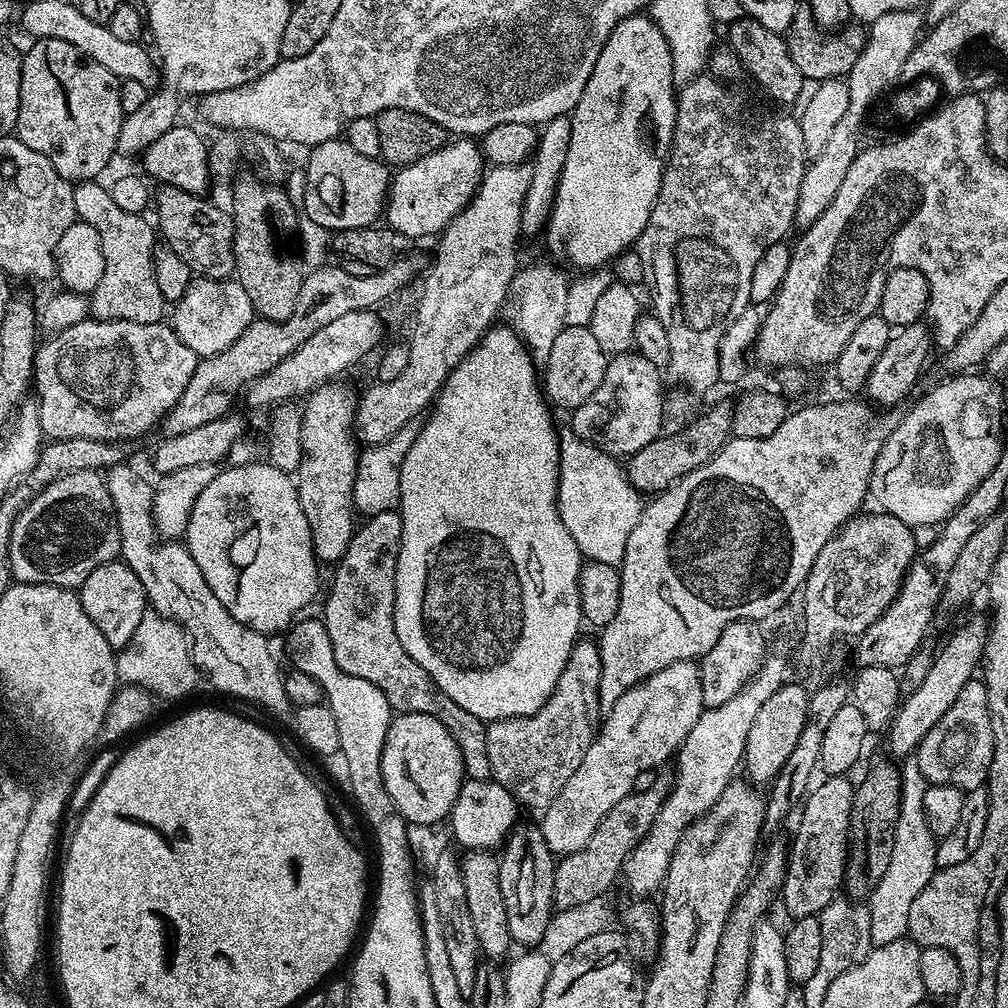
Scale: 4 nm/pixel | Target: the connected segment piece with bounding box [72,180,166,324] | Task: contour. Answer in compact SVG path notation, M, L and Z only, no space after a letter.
M96 180L79 181L72 189L72 197L77 217L85 224L92 224L102 238L104 269L98 286L90 294L91 319L161 323L166 316L166 302L154 278L152 257L158 246L157 229L151 223L148 225L143 215L122 210L114 202L109 189Z

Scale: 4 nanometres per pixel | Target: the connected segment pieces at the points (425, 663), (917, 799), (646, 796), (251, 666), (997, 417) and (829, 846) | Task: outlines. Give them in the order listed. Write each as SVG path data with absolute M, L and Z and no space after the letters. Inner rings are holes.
M493 326L484 337L464 355L462 362L446 378L440 387L440 395L434 401L436 413L423 421L423 428L417 440L406 454L401 466L401 492L398 511L402 518L402 542L396 567L396 609L394 610L394 630L402 650L426 670L426 674L446 694L454 698L462 710L474 714L483 722L509 720L519 716L529 716L542 710L550 698L566 666L572 648L581 639L580 624L580 570L582 567L582 544L566 530L556 509L556 487L560 485L560 437L558 428L552 425L541 381L538 379L537 365L532 363L528 347L520 340L519 334L510 326Z
M915 759L903 761L900 773L900 817L898 830L894 830L894 851L890 854L890 866L886 874L874 886L872 895L867 897L866 905L870 916L870 938L875 946L886 946L886 942L903 940L908 936L910 905L930 882L938 867L936 865L937 837L928 826L928 815L924 812L924 795L929 787L922 770Z
M660 774L650 790L641 793L632 791L622 798L622 802L618 802L618 806L614 806L602 822L598 822L598 830L594 830L590 842L586 842L582 850L571 852L557 863L554 874L554 904L557 909L580 906L605 895L604 891L621 875L629 854L636 849L638 842L642 842L642 838L646 838L650 826L654 826L672 782L671 775Z
M131 463L116 464L114 467L107 469L106 483L108 493L114 502L114 510L118 518L118 530L120 531L120 556L125 564L138 574L142 586L148 595L148 603L151 611L160 616L174 618L176 623L184 630L184 635L190 641L192 649L192 662L197 669L204 671L204 676L220 692L229 692L232 696L237 696L240 700L253 700L256 704L261 704L264 708L269 708L272 712L280 712L283 708L289 707L284 689L285 673L280 672L280 664L276 661L276 656L272 653L272 648L268 645L269 637L263 632L256 632L253 628L242 626L214 598L214 590L206 586L206 578L202 578L202 570L198 570L198 562L188 552L187 547L180 542L160 542L152 548L152 536L156 532L156 523L152 517L152 494L153 485L148 484L148 480L136 468L131 468Z
M956 374L951 378L944 378L937 388L932 388L912 409L901 415L900 425L890 433L886 438L886 442L882 446L882 450L878 454L878 458L874 462L874 470L872 471L872 483L870 485L870 496L874 501L877 500L879 507L887 512L889 516L898 518L903 524L913 526L915 524L932 524L935 526L943 525L949 514L959 506L959 504L968 497L974 489L982 482L982 478L986 478L986 474L990 474L990 470L994 470L994 466L998 466L998 458L1002 454L1002 450L1006 446L1005 441L1000 441L1000 435L1004 432L1004 396L1000 393L1000 388L987 375L976 376L980 374Z
M847 775L821 779L821 784L817 783L809 791L799 809L800 821L796 824L796 837L790 840L788 866L779 895L792 920L819 916L841 891L848 865L850 810L856 793L853 781L848 779Z

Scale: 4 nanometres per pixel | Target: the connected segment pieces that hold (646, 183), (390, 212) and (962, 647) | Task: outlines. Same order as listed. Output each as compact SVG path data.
M637 14L627 16L606 38L606 46L602 46L602 54L598 54L598 62L594 62L594 70L586 82L586 90L582 90L582 98L578 98L575 108L570 115L572 117L572 129L570 130L570 151L566 153L566 166L562 166L562 174L558 182L558 190L554 198L552 213L548 219L548 226L542 233L542 240L548 243L548 248L556 256L565 260L565 265L573 264L578 270L597 270L611 265L617 256L623 256L635 245L636 239L646 230L646 222L650 218L650 210L658 198L658 190L662 186L662 174L664 165L668 163L668 151L672 148L674 138L674 122L676 121L676 98L678 86L674 82L674 66L670 58L670 46L666 42L666 34L658 30L658 26L652 21L651 15Z
M468 138L453 139L434 150L434 154L426 154L426 158L418 158L418 162L403 165L388 185L387 227L409 241L420 240L423 236L439 237L444 227L472 201L485 171L481 145Z
M987 619L968 620L945 642L944 649L935 653L930 674L926 674L922 686L911 689L903 697L900 707L896 709L896 716L887 729L888 748L893 752L893 757L911 757L926 733L940 721L942 714L946 714L946 710L954 706L954 698L958 698L958 694L967 686L969 680L977 675L984 658L989 627Z

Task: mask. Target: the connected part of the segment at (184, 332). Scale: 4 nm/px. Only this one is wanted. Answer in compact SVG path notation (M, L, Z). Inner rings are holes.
M193 279L191 286L181 300L175 301L170 312L170 326L182 338L190 350L194 350L197 358L213 356L238 342L238 338L250 326L254 319L254 311L250 298L238 280L205 280Z

